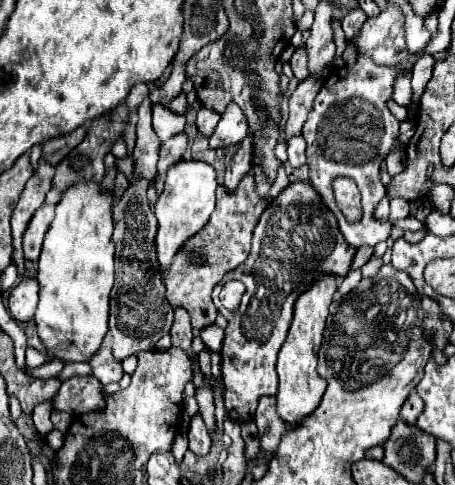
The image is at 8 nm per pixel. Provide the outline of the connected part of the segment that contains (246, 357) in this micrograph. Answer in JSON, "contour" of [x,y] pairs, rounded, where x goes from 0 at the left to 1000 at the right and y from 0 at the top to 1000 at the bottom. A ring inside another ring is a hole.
{"contour":[[[679,373],[635,377],[591,414],[556,476],[556,509],[543,538],[503,559],[468,596],[468,625],[499,658],[486,715],[486,777],[503,860],[556,860],[569,819],[609,810],[604,744],[631,695],[653,612],[710,567],[758,571],[780,522],[785,513],[758,497],[736,443],[710,423]],[[508,575],[525,575],[543,592],[521,641],[499,641],[481,621],[486,588]]]}

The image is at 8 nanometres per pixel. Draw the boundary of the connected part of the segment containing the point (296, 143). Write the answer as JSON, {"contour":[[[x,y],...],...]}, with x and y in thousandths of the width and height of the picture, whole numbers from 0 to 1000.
{"contour":[[[648,278],[631,291],[631,315],[635,315],[635,336],[640,344],[662,344],[670,336],[670,287],[662,278]]]}

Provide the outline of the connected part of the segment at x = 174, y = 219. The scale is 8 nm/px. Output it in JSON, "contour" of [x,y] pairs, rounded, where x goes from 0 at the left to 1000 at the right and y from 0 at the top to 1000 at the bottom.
{"contour":[[[393,332],[380,344],[371,344],[358,398],[349,402],[349,414],[341,423],[341,447],[349,456],[341,501],[354,551],[376,546],[398,505],[415,489],[424,489],[437,472],[451,468],[473,431],[473,390],[477,390],[473,348],[451,332]]]}

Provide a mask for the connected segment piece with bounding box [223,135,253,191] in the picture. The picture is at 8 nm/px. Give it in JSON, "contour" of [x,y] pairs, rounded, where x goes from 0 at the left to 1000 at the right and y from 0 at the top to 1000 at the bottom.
{"contour":[[[543,278],[530,295],[525,295],[525,307],[521,315],[512,320],[508,336],[499,340],[499,353],[495,353],[495,390],[499,394],[512,394],[512,386],[525,381],[530,365],[538,365],[547,353],[552,353],[552,324],[556,324],[556,295],[552,295],[552,282]]]}

